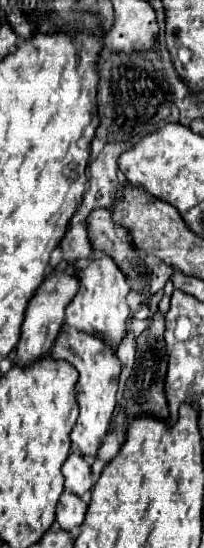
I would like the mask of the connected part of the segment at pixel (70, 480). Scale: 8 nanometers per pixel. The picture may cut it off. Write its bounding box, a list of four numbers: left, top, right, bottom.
[63,450,93,496]

